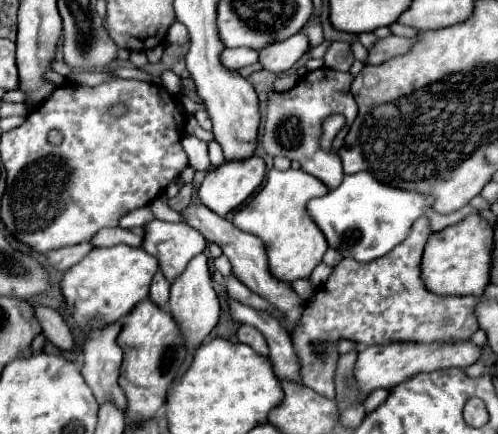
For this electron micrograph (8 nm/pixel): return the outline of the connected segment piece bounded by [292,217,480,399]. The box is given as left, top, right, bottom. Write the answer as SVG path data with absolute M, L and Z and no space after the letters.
M420 217L412 225L412 233L396 245L396 249L376 261L370 263L358 263L352 259L342 259L328 281L316 291L316 297L306 305L304 315L300 319L300 325L292 333L292 343L294 351L300 359L300 375L304 379L304 385L320 393L322 397L334 399L334 369L338 361L338 351L336 351L336 341L340 337L352 339L360 345L384 345L388 341L418 341L418 343L432 343L432 341L460 341L460 339L470 339L474 331L478 331L478 321L476 321L476 305L478 297L438 297L430 291L424 289L420 281L420 259L422 251L426 245L426 239L430 235L428 229L428 219Z

